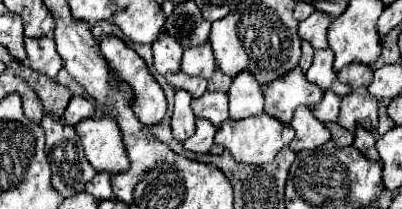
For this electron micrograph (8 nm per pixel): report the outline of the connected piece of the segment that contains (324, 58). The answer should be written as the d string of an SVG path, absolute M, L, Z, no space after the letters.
M330 48L328 50L316 50L314 62L312 62L310 70L306 72L306 78L310 82L314 82L316 86L320 86L322 90L332 90L338 96L346 96L352 92L352 88L338 80L336 72L332 70L332 60L334 60L334 56L330 54Z

